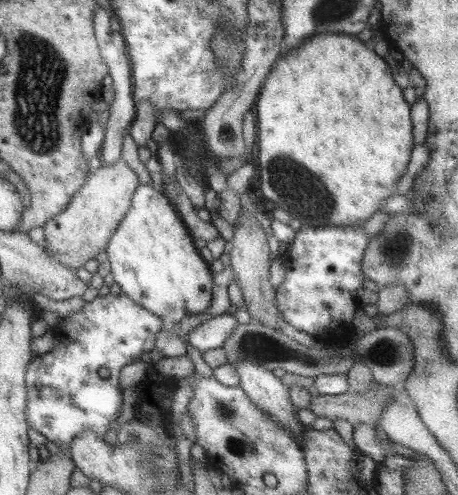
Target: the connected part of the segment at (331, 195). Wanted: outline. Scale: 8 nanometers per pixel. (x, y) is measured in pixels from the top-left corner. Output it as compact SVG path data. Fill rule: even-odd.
M321 33L318 35L312 36L308 41L305 41L299 47L293 48L292 51L289 51L286 56L281 56L278 61L276 61L274 67L270 71L268 78L266 78L266 82L262 85L261 93L257 98L257 102L253 110L255 111L256 116L256 130L258 135L258 169L260 169L260 193L264 195L264 197L271 202L273 202L276 208L282 209L288 212L292 218L299 219L300 223L306 226L312 227L328 227L329 225L343 225L344 227L348 227L349 225L363 225L367 219L370 219L376 212L380 211L380 206L388 200L388 198L394 196L396 194L396 190L398 190L398 182L402 179L406 168L411 160L411 153L413 150L414 139L413 139L413 122L411 121L411 107L406 102L403 96L403 89L400 85L396 84L394 80L393 71L388 65L388 62L384 61L382 57L379 57L371 45L362 42L355 35L346 35L344 33Z

